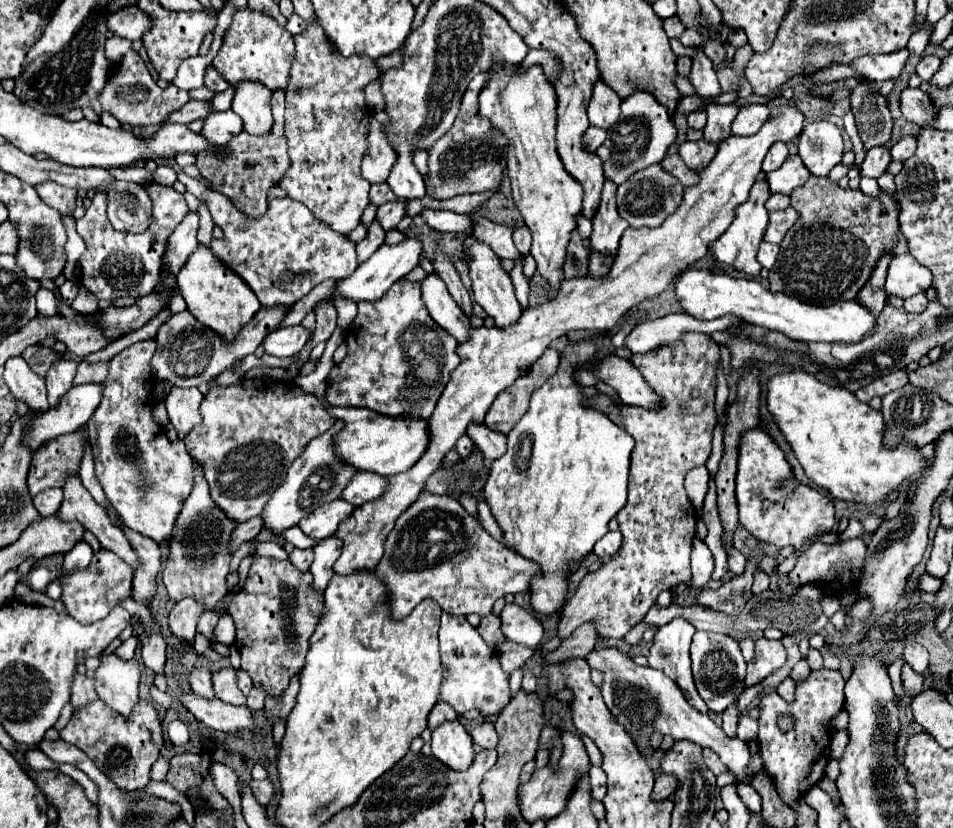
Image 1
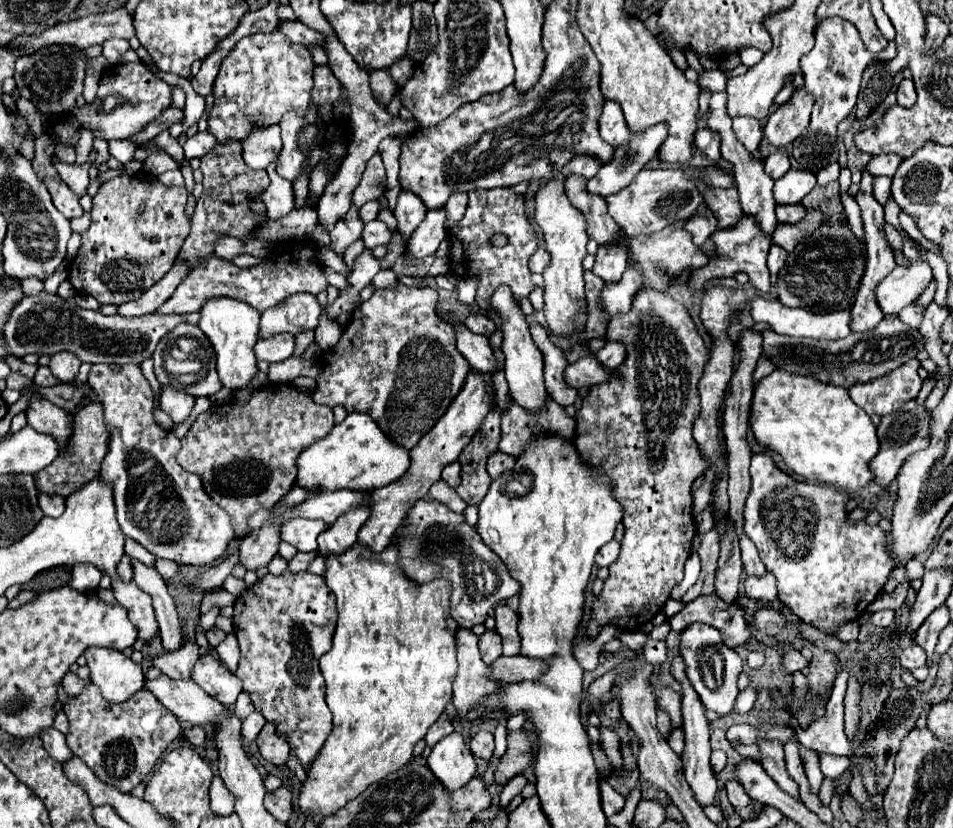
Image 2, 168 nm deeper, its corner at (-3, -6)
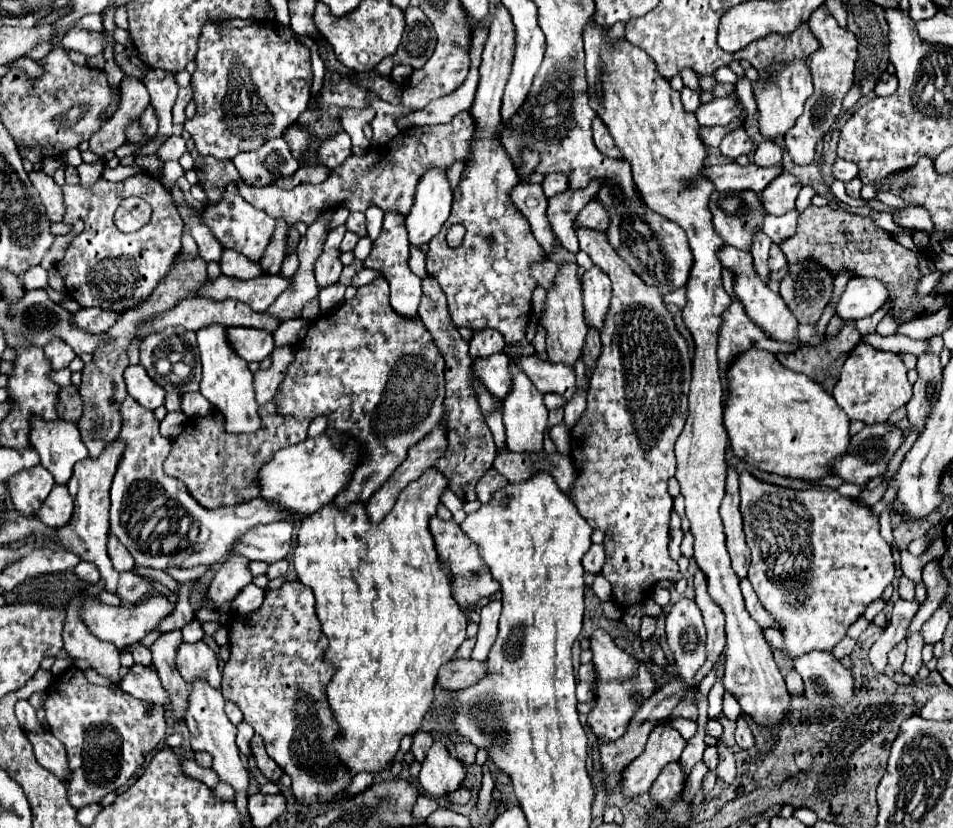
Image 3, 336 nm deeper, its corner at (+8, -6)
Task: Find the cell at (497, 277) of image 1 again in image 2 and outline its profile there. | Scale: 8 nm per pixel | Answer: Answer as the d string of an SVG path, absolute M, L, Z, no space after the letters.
M498 287L496 293L492 295L492 309L496 317L502 321L502 331L504 331L504 343L502 343L502 353L506 357L506 379L510 385L510 397L520 405L526 407L526 411L542 411L546 407L546 387L544 387L544 361L542 361L542 351L534 345L526 317L518 303L512 299L512 293L508 287Z

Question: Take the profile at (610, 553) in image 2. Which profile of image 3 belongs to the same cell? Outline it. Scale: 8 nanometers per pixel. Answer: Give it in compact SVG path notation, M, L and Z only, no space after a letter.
M593 545L583 557L583 567L589 573L599 573L603 563L605 563L605 549L603 549L603 545Z

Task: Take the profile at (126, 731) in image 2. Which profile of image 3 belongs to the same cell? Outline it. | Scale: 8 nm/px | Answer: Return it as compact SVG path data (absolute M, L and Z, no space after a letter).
M79 667L67 669L49 689L45 713L51 733L67 749L71 767L71 779L67 781L69 801L77 809L97 803L107 793L123 787L141 769L145 755L157 749L167 737L163 707L131 697L119 685L93 685Z

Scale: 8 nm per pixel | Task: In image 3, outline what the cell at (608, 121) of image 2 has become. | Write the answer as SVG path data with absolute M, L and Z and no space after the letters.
M595 117L595 121L593 121L593 141L595 141L597 149L599 149L603 155L621 159L621 151L615 147L615 143L613 143L609 131L607 131L607 125L605 125L599 117Z

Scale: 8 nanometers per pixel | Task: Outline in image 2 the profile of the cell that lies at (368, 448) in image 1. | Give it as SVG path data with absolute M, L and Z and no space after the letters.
M350 413L340 425L334 425L330 435L318 439L302 451L298 457L298 475L294 485L304 487L308 491L338 491L338 489L352 489L352 491L374 491L378 487L390 485L392 481L400 479L410 465L408 451L394 445L386 435L382 435L380 427L370 419L370 415Z

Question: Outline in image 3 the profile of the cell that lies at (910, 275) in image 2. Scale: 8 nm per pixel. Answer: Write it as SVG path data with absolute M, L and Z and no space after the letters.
M857 277L847 283L835 313L841 319L863 319L881 309L887 303L887 297L889 291L883 281Z

